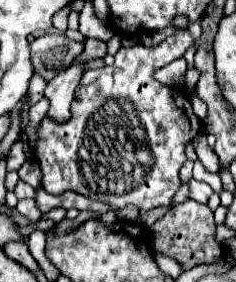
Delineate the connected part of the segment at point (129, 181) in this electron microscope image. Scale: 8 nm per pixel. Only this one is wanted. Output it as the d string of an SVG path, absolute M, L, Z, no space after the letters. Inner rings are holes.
M178 31L152 49L144 45L120 47L110 67L88 69L76 89L70 119L66 123L58 123L50 121L46 115L36 127L38 139L32 153L42 169L42 187L52 195L70 189L94 201L102 201L114 211L120 211L126 205L136 205L140 211L148 211L160 205L172 207L172 199L182 185L180 167L186 161L184 147L202 131L202 122L193 112L189 96L156 81L154 71L182 57L192 43L194 39L190 33Z

